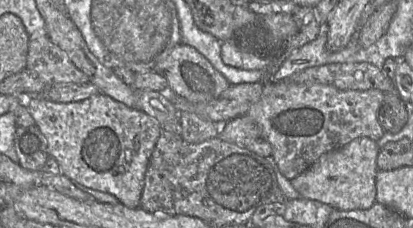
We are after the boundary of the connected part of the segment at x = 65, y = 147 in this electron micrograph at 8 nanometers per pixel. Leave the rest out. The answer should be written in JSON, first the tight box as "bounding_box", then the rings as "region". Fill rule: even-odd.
{"bounding_box":[25,93,162,208],"region":[[[102,93],[82,101],[58,103],[41,95],[28,97],[25,104],[48,144],[48,153],[59,164],[63,175],[88,188],[114,195],[128,208],[140,207],[145,175],[162,125],[138,108],[131,108]]]}

